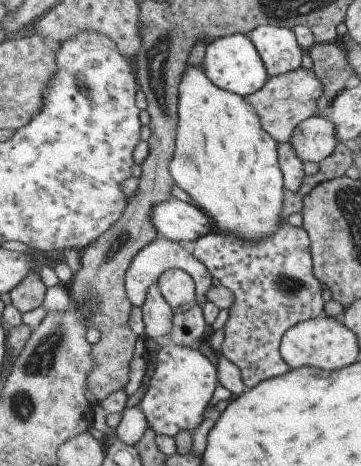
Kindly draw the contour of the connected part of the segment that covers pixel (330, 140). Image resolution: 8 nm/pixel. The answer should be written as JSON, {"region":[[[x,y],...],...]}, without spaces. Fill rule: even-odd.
{"region":[[[326,113],[312,116],[296,127],[291,142],[303,162],[320,163],[330,157],[339,144],[337,127],[326,117]]]}

